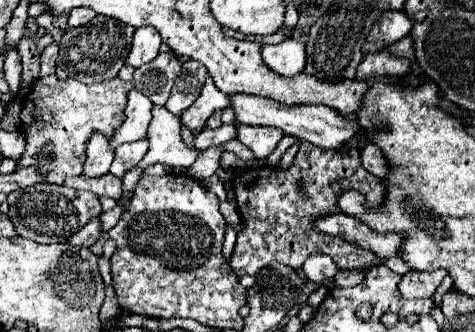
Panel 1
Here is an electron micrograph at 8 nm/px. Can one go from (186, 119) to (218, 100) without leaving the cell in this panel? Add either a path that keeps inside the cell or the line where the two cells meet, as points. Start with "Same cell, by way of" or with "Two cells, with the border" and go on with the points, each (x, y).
Same cell, by way of (202, 110)

